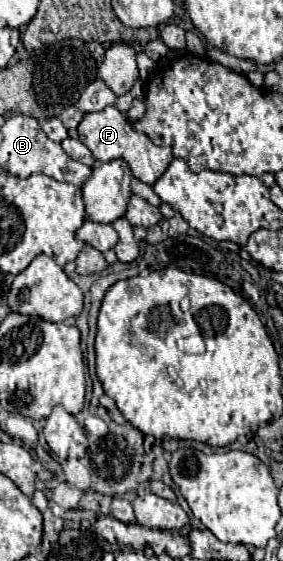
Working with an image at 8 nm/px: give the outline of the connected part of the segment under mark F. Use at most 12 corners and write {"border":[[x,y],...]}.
{"border":[[115,106],[85,114],[79,140],[99,162],[121,158],[155,184],[173,160]]}

